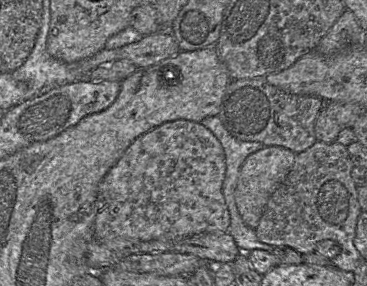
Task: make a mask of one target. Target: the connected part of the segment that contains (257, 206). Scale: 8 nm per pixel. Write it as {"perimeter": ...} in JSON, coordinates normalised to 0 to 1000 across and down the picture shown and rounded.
{"perimeter":[[[722,510],[670,552],[654,591],[640,661],[640,703],[649,738],[673,790],[698,801],[736,685],[793,594],[804,549],[807,535],[782,517]]]}

